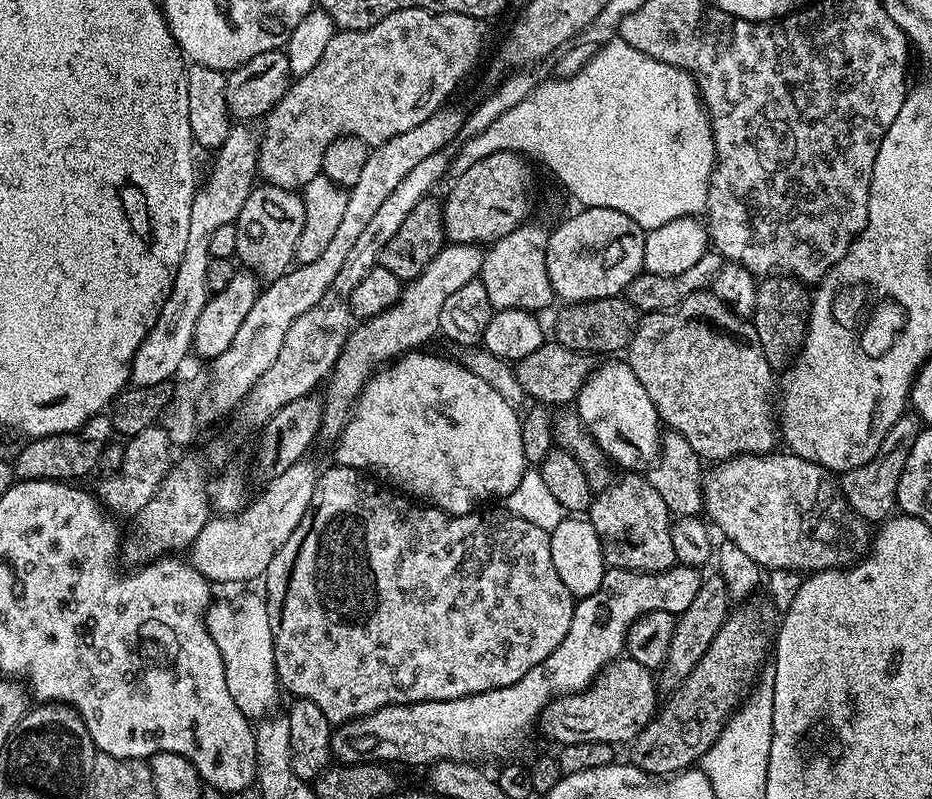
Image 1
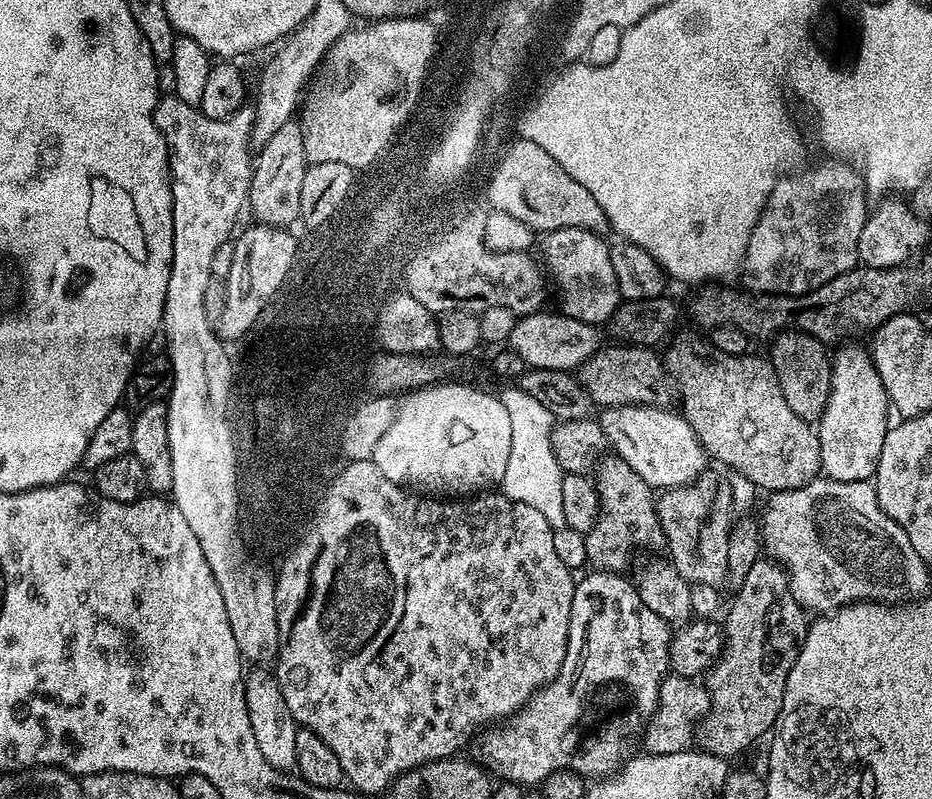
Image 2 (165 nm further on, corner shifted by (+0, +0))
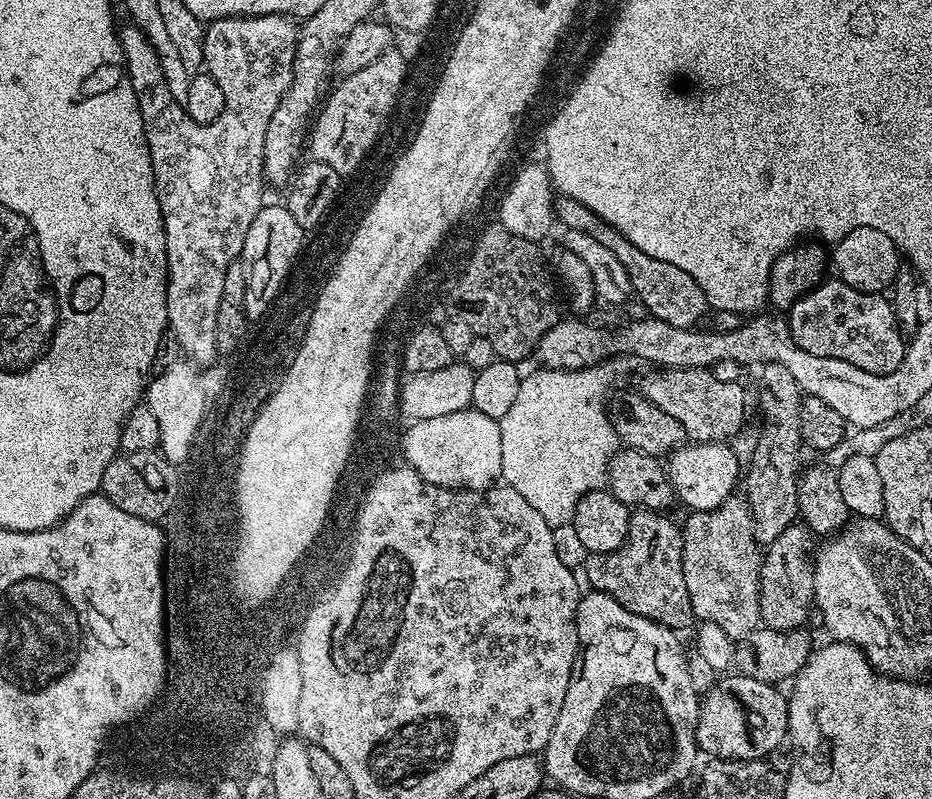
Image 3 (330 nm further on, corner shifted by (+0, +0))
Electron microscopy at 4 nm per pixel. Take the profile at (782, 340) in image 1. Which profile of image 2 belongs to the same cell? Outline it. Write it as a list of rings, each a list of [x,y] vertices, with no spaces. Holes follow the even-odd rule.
[[[785,330],[771,337],[772,356],[770,363],[774,374],[778,374],[778,386],[782,386],[782,398],[786,398],[786,406],[798,414],[806,422],[819,421],[820,415],[832,393],[832,362],[826,346],[822,341],[814,339],[810,334]]]

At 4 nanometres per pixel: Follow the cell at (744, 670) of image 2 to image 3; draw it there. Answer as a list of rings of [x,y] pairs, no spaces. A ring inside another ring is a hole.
[[[797,522],[786,526],[786,530],[763,549],[760,562],[760,622],[763,627],[793,632],[795,628],[807,625],[808,611],[813,611],[816,598],[813,548],[812,533],[803,523]]]

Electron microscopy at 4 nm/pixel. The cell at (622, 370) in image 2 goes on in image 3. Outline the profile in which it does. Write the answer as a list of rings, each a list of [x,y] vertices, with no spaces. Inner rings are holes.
[[[661,368],[652,370],[649,376],[644,376],[638,385],[641,396],[647,398],[651,404],[666,410],[678,426],[682,426],[685,437],[689,441],[698,444],[719,444],[731,441],[731,436],[736,436],[740,432],[740,427],[744,424],[744,415],[748,408],[744,405],[744,388],[740,382],[721,382],[712,371],[707,368]]]

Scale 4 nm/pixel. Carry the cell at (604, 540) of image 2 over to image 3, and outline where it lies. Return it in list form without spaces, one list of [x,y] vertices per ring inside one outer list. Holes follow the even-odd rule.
[[[647,510],[633,511],[628,517],[626,542],[622,542],[622,546],[617,552],[610,554],[587,553],[582,567],[582,576],[583,574],[585,576],[583,579],[586,584],[586,579],[588,579],[587,587],[589,589],[602,594],[610,594],[610,598],[617,600],[626,610],[630,610],[642,618],[650,618],[667,628],[681,630],[680,628],[686,627],[688,623],[691,625],[694,620],[690,606],[690,594],[686,590],[686,578],[682,570],[683,541],[684,534],[681,525],[675,524],[668,514]]]

